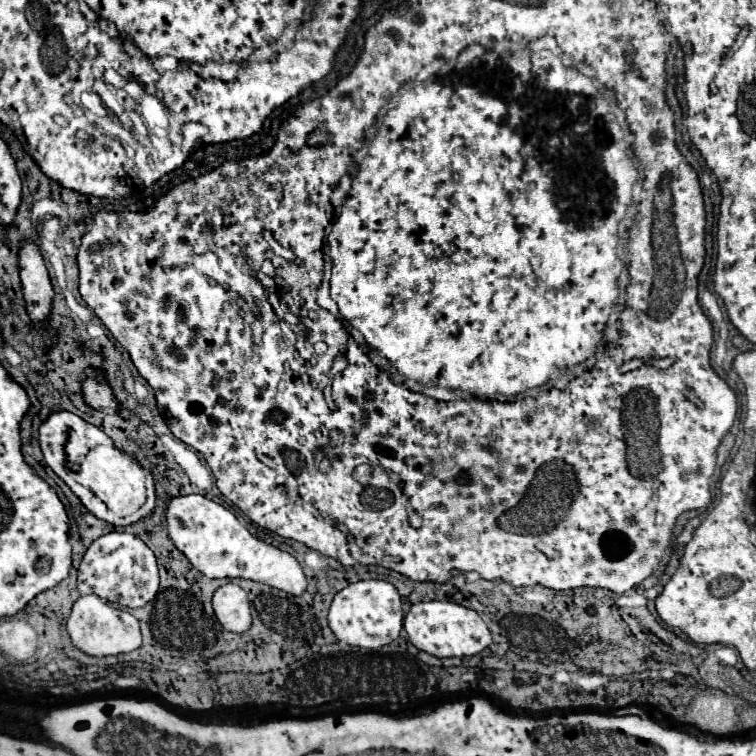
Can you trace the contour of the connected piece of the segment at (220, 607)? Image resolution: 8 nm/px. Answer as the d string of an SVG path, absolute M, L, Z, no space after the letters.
M233 583L219 587L213 595L213 609L223 625L223 629L233 633L243 633L251 627L251 607L247 593Z

